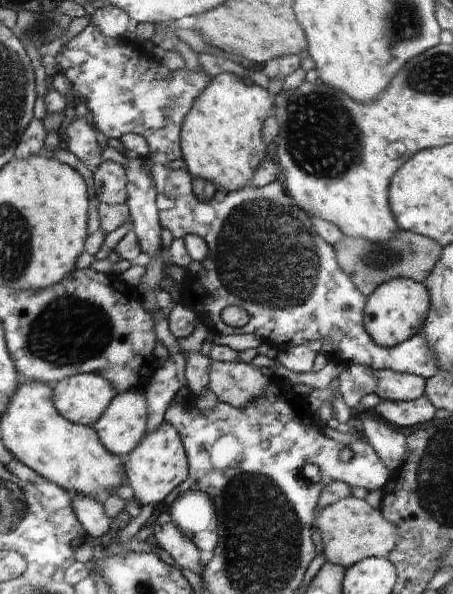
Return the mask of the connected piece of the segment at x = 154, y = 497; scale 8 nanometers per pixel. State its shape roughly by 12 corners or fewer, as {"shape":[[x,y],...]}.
{"shape":[[163,422],[124,459],[141,506],[167,500],[189,475],[179,434]]}

